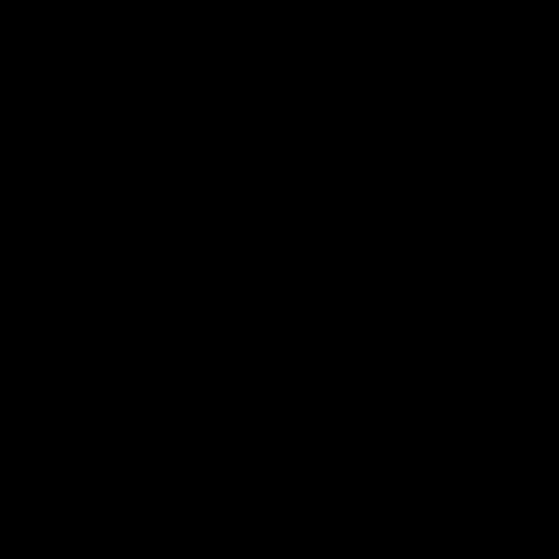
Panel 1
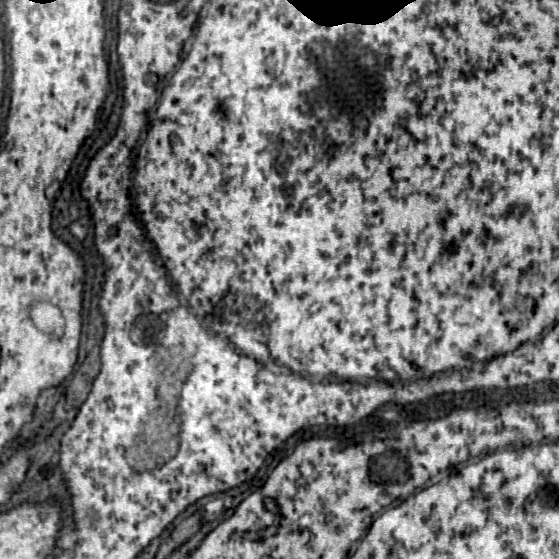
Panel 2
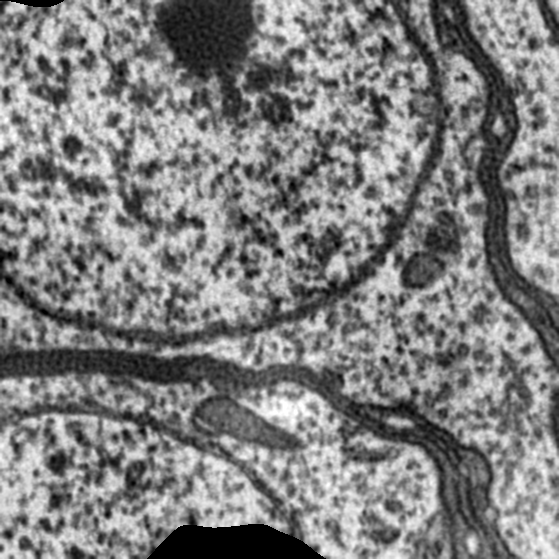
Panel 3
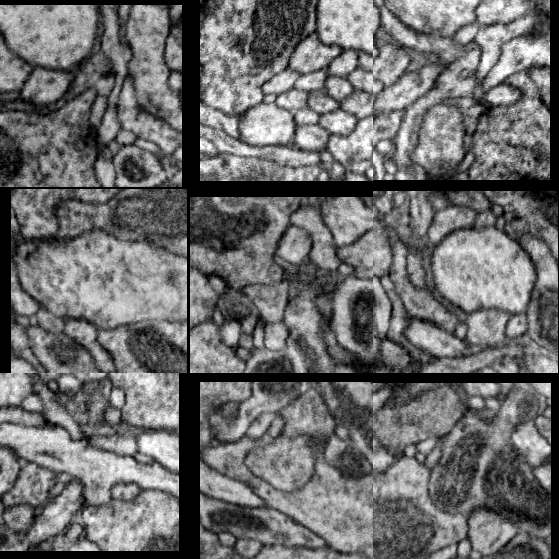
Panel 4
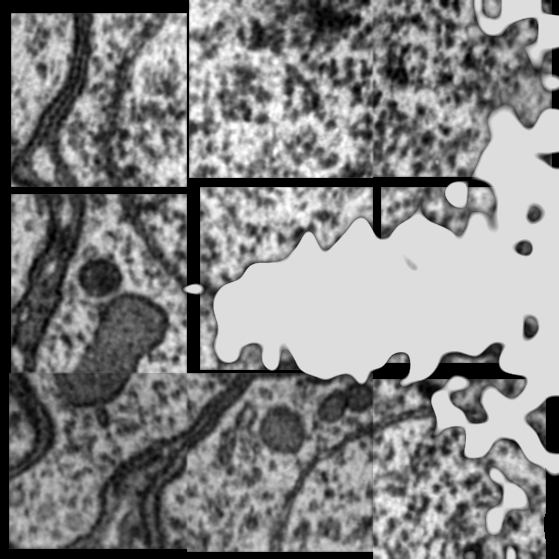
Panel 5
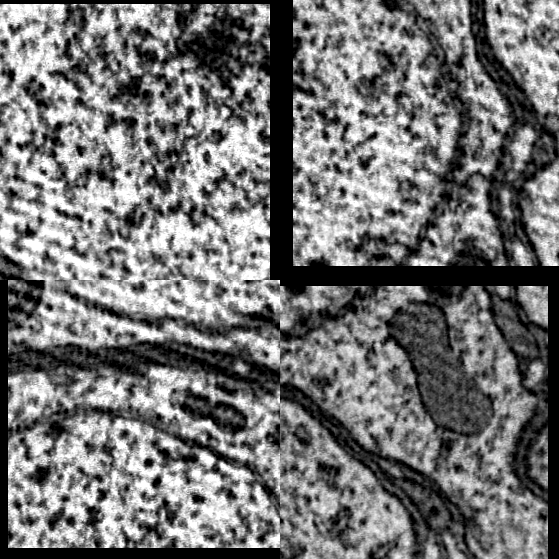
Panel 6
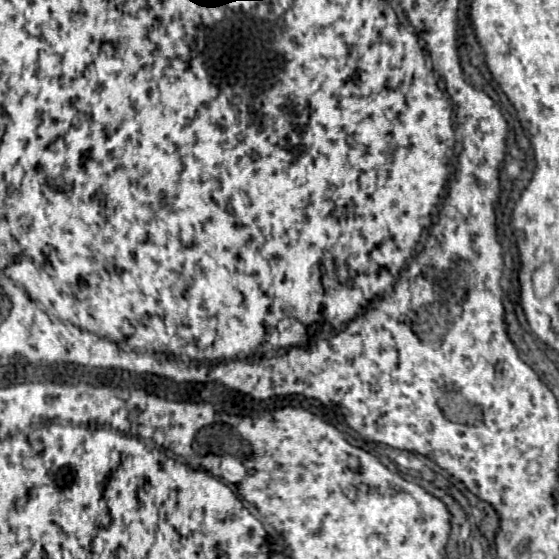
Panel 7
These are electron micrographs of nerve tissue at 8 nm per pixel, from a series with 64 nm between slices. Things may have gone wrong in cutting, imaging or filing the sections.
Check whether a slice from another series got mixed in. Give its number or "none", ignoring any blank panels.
4

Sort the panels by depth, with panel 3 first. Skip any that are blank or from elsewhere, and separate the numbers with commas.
3, 7, 2, 6, 5

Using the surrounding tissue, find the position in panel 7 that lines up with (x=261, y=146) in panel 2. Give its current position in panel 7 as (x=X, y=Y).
(x=322, y=111)

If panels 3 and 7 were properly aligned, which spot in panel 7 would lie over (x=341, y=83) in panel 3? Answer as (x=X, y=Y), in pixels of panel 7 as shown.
(x=366, y=118)

